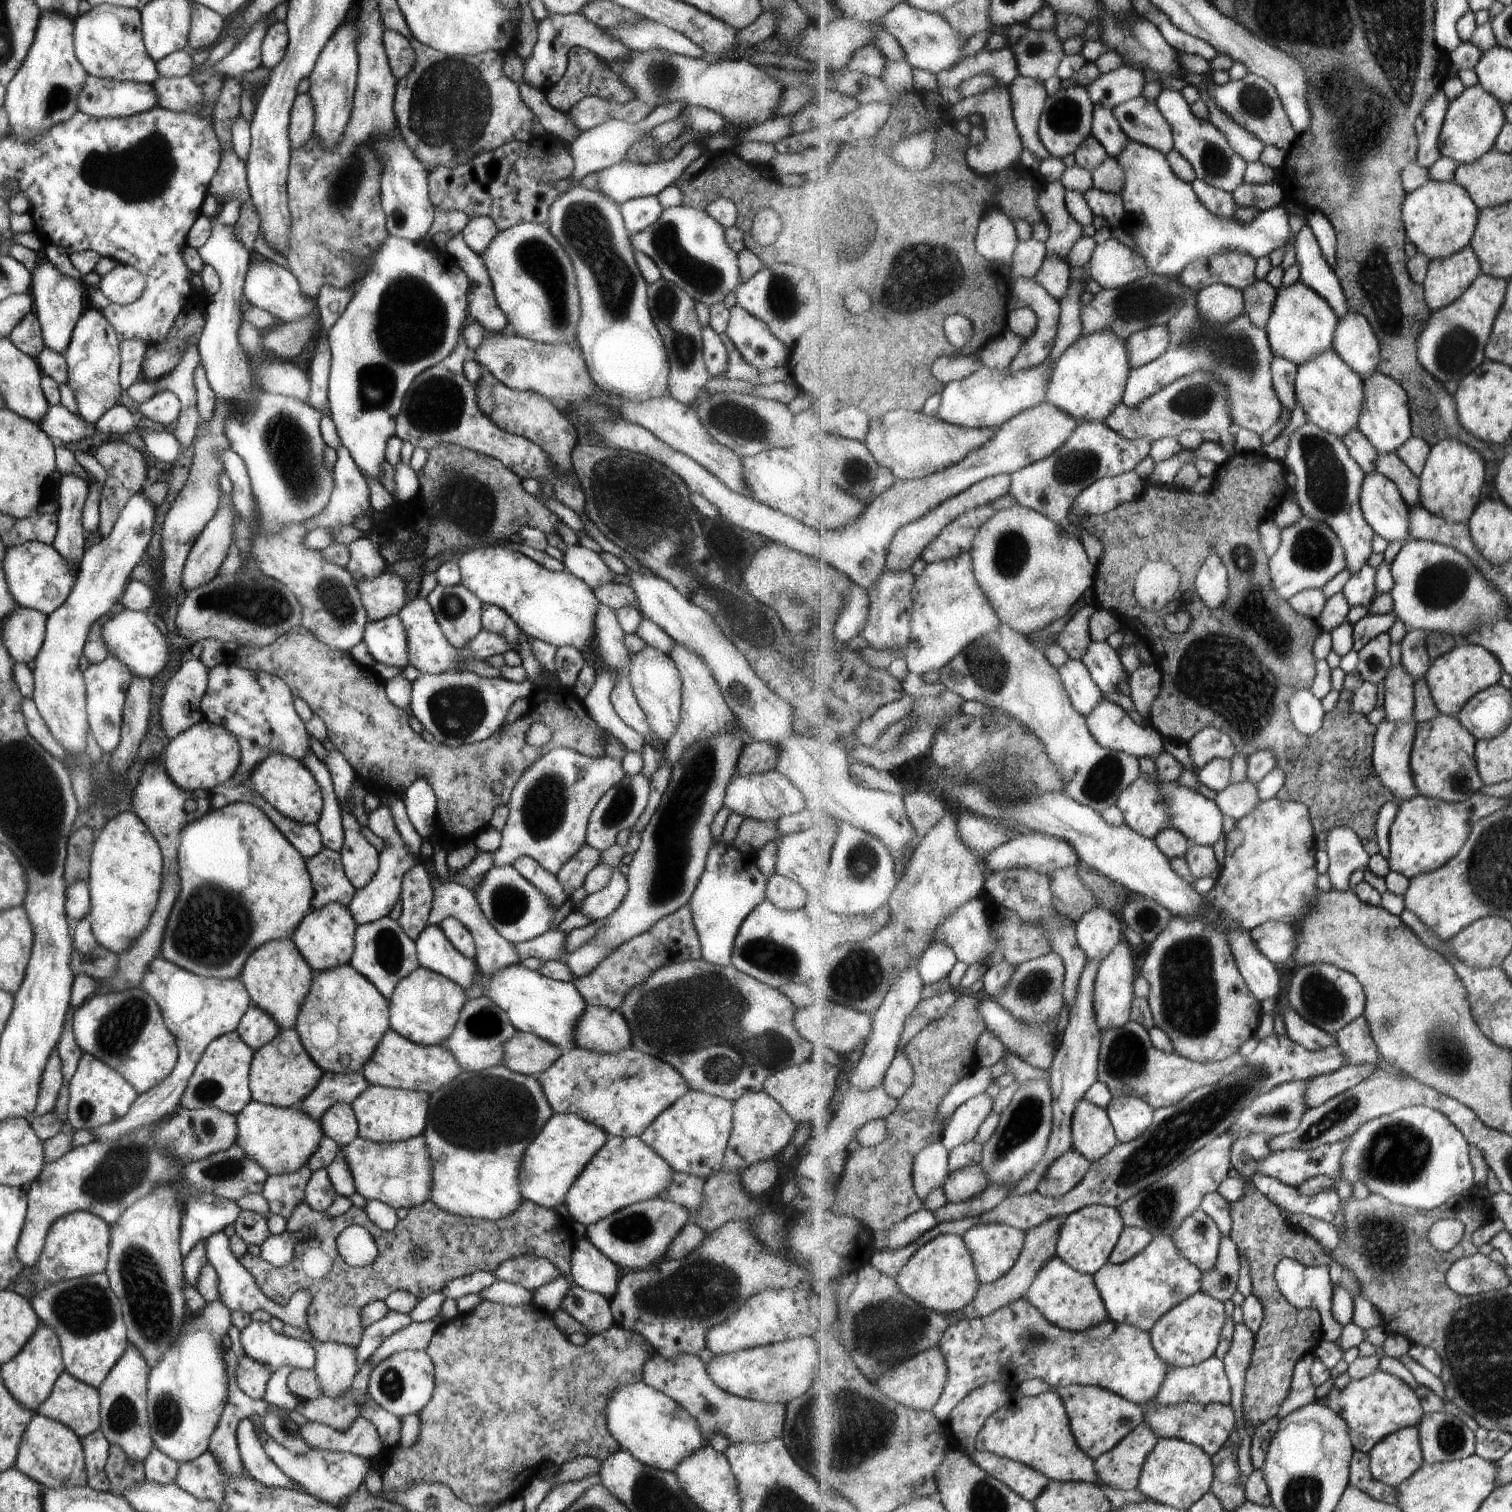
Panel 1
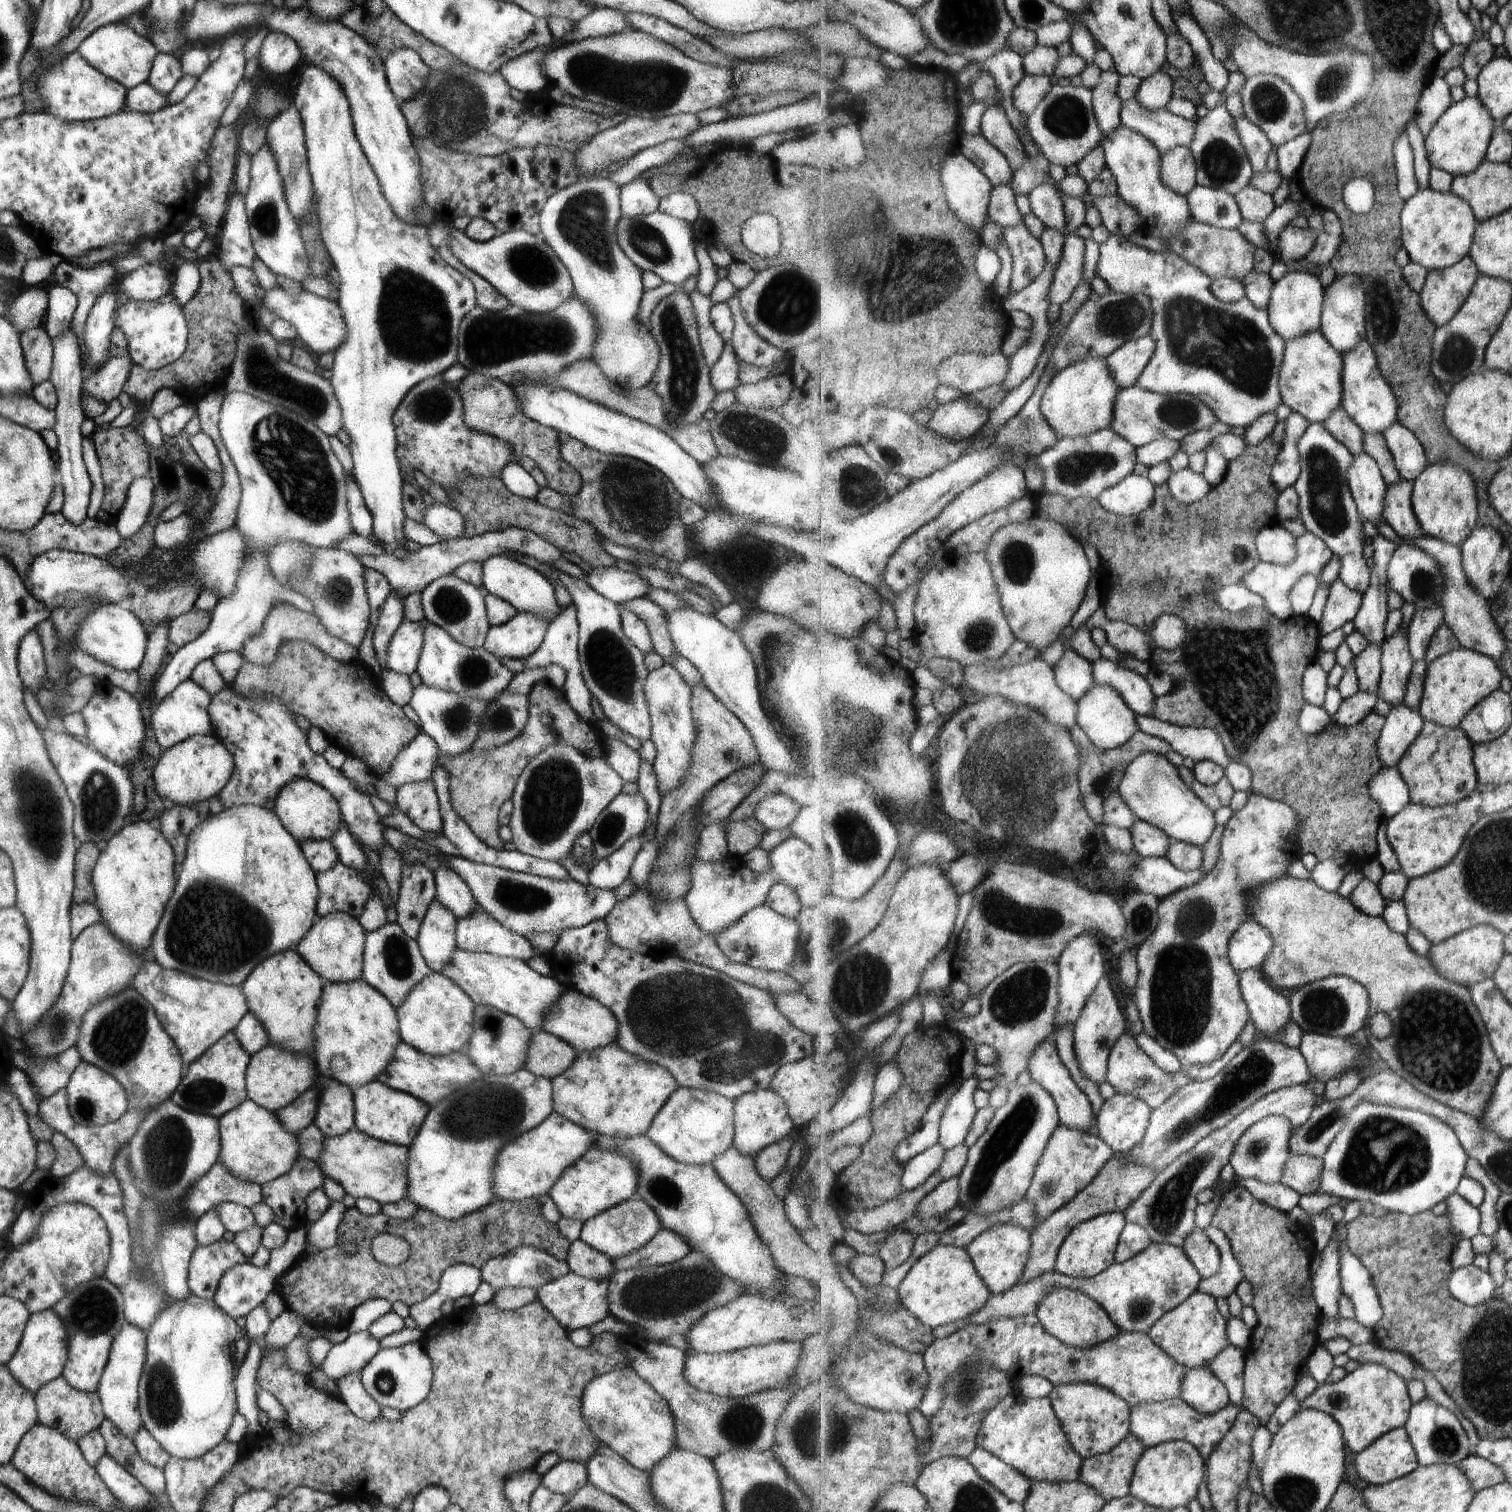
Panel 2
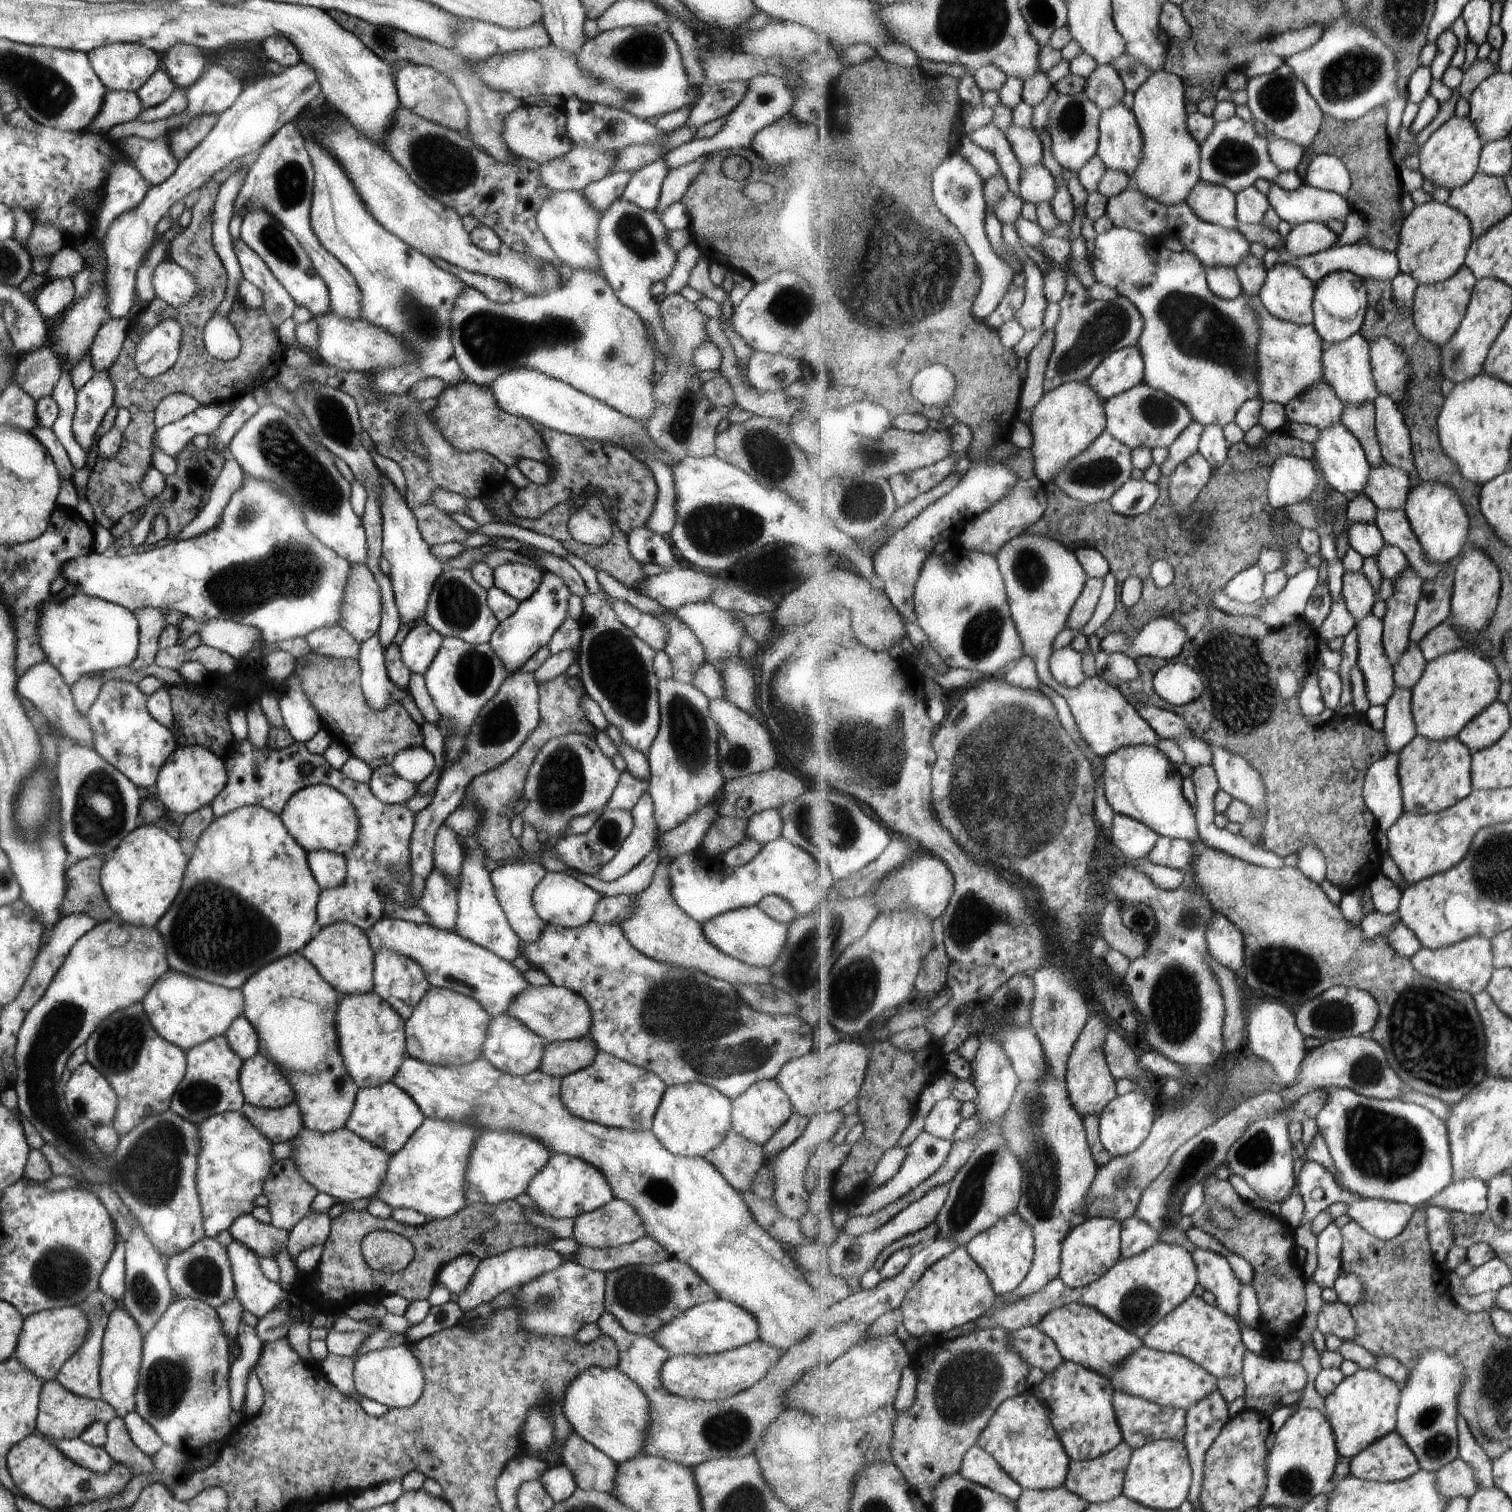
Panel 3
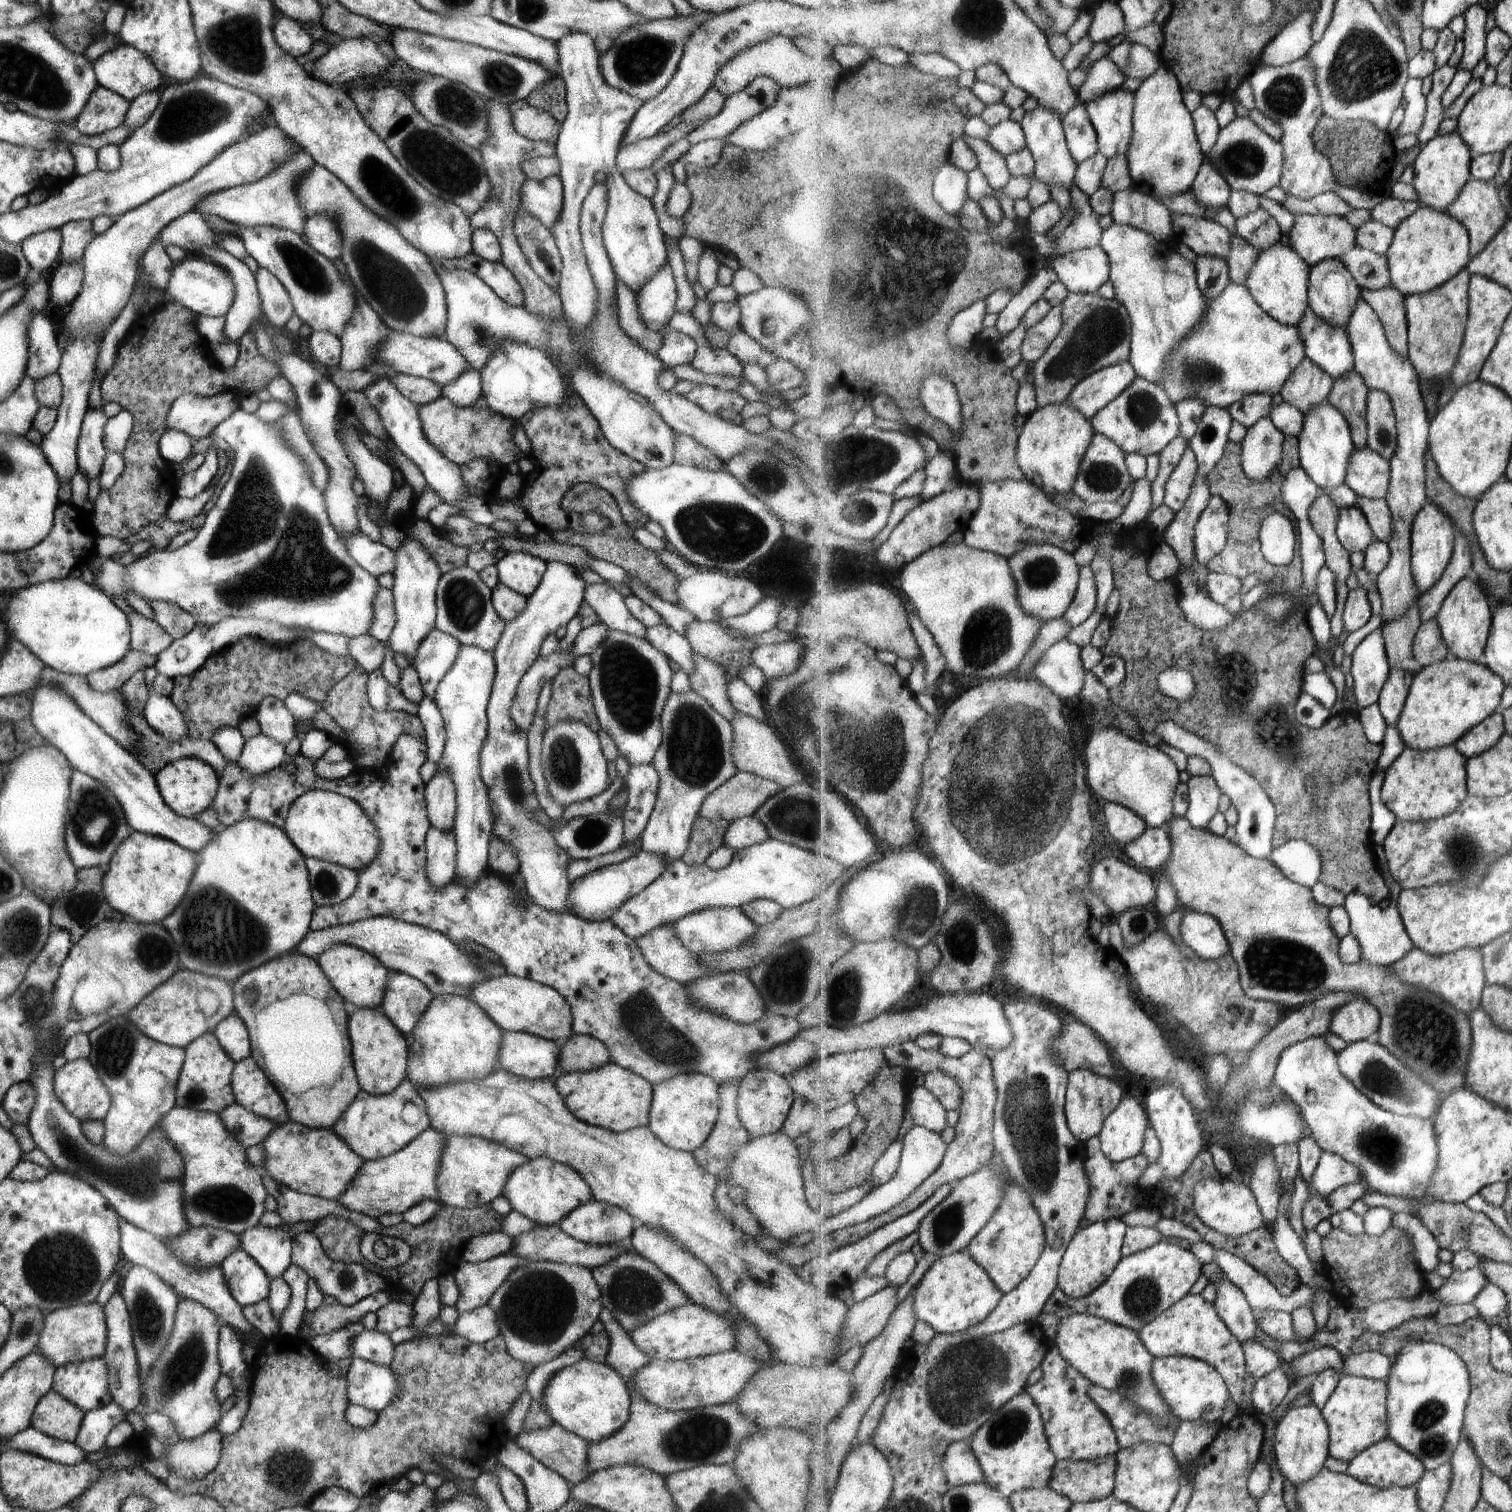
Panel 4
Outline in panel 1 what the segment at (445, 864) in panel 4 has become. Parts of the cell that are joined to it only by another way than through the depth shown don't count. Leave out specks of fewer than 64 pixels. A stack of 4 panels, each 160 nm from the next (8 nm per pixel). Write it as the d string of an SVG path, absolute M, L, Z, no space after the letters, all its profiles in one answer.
M425 925L414 943L421 967L445 976L462 989L471 984L470 980L476 969L474 960L465 958L455 950L439 925Z

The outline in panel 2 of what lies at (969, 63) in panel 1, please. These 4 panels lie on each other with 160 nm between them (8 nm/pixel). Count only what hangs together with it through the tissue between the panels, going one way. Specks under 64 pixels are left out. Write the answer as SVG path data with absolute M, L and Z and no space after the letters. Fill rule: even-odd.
M1006 49L982 62L979 69L989 72L995 78L995 84L997 84L1001 97L1001 107L1007 112L1011 126L1021 133L1021 121L1024 117L1021 117L1021 113L1013 106L1013 91L1025 75L1024 57L1011 49ZM1054 85L1028 119L1028 129L1050 163L1069 168L1093 152L1104 134L1094 111L1094 92L1087 87Z

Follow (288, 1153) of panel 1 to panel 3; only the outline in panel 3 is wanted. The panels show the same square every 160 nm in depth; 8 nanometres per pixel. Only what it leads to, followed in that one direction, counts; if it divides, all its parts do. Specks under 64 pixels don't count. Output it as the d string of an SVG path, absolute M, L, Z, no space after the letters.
M223 1111L211 1116L208 1116L205 1120L199 1121L196 1124L196 1138L198 1139L199 1150L196 1152L196 1171L195 1171L195 1188L197 1191L198 1201L200 1204L201 1214L202 1214L202 1225L204 1228L204 1233L207 1237L214 1237L218 1232L228 1230L231 1223L242 1214L249 1214L251 1210L254 1208L254 1204L252 1201L254 1198L261 1194L263 1181L268 1173L268 1168L275 1162L272 1159L270 1148L272 1142L267 1140L262 1133L258 1131L255 1127L252 1126L251 1123L248 1122L247 1119L244 1118L243 1115L240 1114L239 1111L229 1112Z

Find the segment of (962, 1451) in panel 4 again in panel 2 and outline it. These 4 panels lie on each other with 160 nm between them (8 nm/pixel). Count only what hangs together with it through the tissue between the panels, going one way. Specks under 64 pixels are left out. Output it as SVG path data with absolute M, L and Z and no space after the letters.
M977 1447L967 1459L987 1482L995 1485L1007 1498L1025 1504L1034 1482L1020 1470L1008 1465L995 1453Z

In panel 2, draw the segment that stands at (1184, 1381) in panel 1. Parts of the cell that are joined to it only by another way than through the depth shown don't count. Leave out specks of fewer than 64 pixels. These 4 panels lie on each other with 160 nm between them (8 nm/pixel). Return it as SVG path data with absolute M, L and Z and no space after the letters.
M1210 1366L1187 1370L1182 1387L1182 1398L1204 1415L1214 1415L1232 1403L1227 1387L1217 1376L1214 1376Z

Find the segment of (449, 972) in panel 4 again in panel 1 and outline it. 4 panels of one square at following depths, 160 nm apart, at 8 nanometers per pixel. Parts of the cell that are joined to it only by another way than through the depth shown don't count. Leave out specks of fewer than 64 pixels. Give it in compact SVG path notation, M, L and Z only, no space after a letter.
M514 962L504 966L503 968L495 969L490 975L484 973L479 967L476 966L474 973L472 974L471 984L467 986L470 988L472 984L479 984L481 986L481 994L486 996L492 1003L495 1003L499 1008L503 1009L503 1012L507 1015L509 1022L516 1028L517 1031L523 1031L524 1033L531 1033L535 1036L541 1037L543 1040L547 1040L548 1043L554 1044L557 1048L560 1048L562 1052L575 1048L574 1041L572 1040L572 1030L575 1026L575 1021L579 1018L579 1015L583 1012L583 1009L587 1006L587 1002L581 998L581 995L577 992L577 989L570 982L556 981L544 976L541 976L537 971L532 971L523 967L520 962Z

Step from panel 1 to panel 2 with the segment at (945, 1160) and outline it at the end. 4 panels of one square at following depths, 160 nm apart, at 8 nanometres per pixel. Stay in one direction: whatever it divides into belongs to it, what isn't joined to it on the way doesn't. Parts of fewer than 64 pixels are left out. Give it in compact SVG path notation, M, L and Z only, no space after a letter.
M939 1142L921 1154L914 1156L905 1166L902 1185L905 1191L912 1191L923 1186L927 1179L941 1168L946 1148Z

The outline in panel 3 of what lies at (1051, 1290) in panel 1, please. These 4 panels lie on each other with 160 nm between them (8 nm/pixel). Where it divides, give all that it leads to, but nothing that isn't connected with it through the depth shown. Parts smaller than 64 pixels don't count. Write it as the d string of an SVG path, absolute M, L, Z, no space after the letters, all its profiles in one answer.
M1070 1304L1051 1311L1039 1327L1055 1341L1065 1361L1079 1363L1109 1380L1114 1378L1118 1368L1130 1355L1144 1345L1135 1333L1107 1318L1102 1312L1080 1304Z

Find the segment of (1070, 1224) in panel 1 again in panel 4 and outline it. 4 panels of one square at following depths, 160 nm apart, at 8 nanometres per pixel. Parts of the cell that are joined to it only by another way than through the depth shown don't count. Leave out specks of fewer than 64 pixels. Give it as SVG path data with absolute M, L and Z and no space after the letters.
M1121 1219L1092 1224L1090 1227L1079 1229L1066 1250L1060 1275L1058 1288L1067 1296L1074 1299L1085 1298L1097 1290L1114 1274L1118 1264L1122 1262L1122 1248L1127 1227Z

